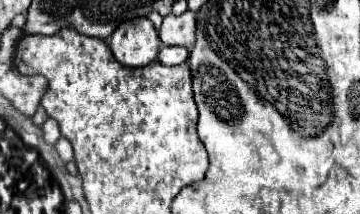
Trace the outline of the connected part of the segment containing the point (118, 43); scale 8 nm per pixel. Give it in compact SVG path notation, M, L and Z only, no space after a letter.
M137 17L115 29L109 37L109 47L121 65L145 67L157 61L161 41L153 23L147 17Z

